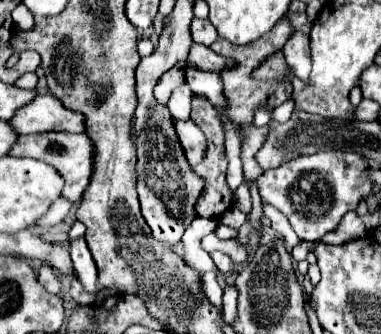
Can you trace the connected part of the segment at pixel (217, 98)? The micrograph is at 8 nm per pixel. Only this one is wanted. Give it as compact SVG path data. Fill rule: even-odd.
M192 65L186 69L186 85L192 89L192 93L206 95L208 101L216 105L220 117L224 117L224 93L222 93L222 81L218 73L208 73Z

